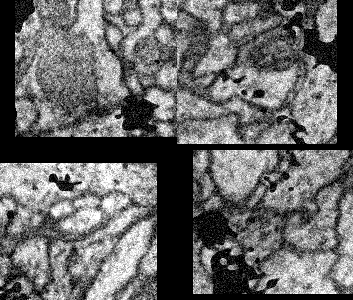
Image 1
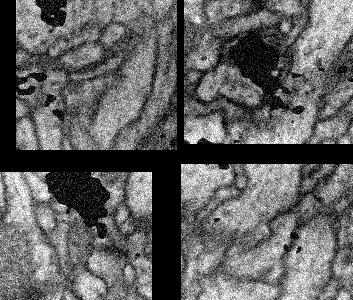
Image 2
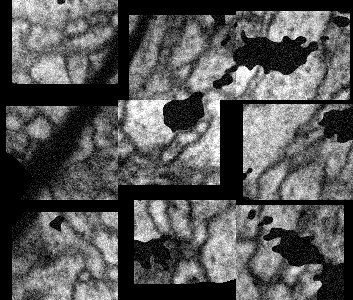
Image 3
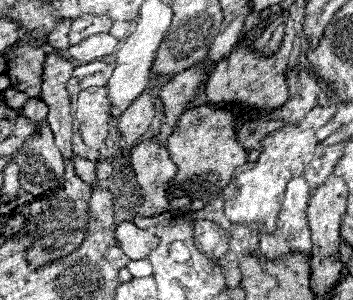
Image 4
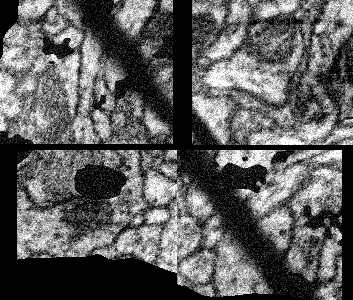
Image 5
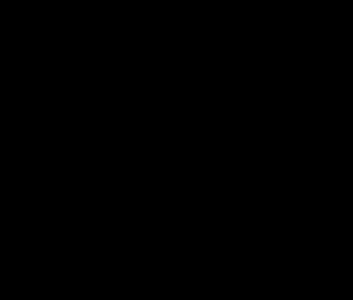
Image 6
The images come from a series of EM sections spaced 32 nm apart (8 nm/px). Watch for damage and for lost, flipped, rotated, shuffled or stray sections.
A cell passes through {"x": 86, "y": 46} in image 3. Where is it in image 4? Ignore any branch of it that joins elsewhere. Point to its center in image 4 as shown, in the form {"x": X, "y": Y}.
{"x": 99, "y": 46}

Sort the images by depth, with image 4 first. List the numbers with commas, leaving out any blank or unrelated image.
4, 5, 2, 1, 3

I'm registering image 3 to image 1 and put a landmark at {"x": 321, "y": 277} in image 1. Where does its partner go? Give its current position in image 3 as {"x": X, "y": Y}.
{"x": 238, "y": 270}

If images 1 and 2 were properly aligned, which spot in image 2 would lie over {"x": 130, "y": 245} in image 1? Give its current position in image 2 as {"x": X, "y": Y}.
{"x": 133, "y": 82}

